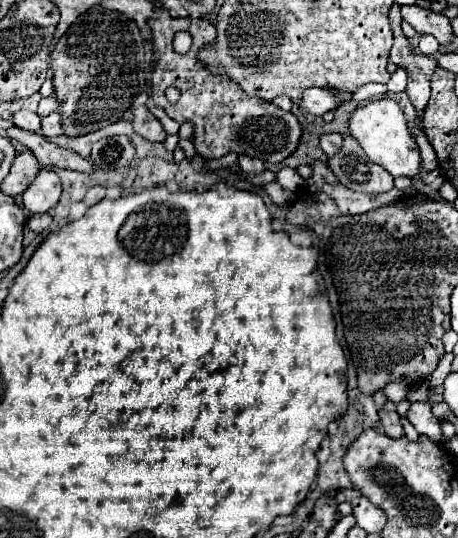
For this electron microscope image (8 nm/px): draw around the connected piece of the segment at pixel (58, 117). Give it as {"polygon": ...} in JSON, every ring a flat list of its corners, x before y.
{"polygon":[[54,110,52,114,48,114,44,120,42,120,42,134,46,136,56,136,56,134,62,134,62,114,58,110]]}

